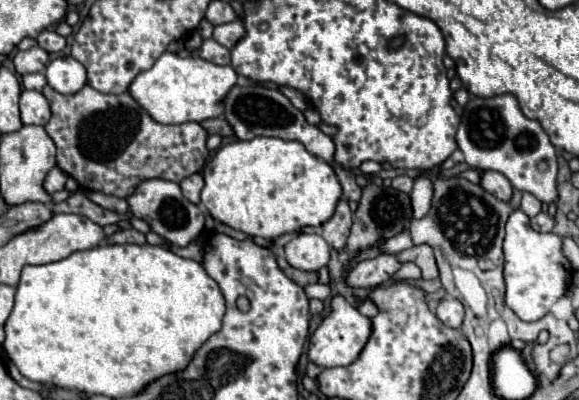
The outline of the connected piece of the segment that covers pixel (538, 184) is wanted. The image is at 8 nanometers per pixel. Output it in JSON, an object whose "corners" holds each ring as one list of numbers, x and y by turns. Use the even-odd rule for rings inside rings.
{"corners":[[502,94,494,98,472,96,470,102,464,106,462,122,456,132,456,144,462,150,466,164,470,168,496,170,504,174,516,190,534,194,542,204,558,202,556,148,550,144,548,134,542,130,540,122,530,120,520,112,518,100,514,96,510,94],[538,160,548,162,546,172,540,172,536,168]]}

